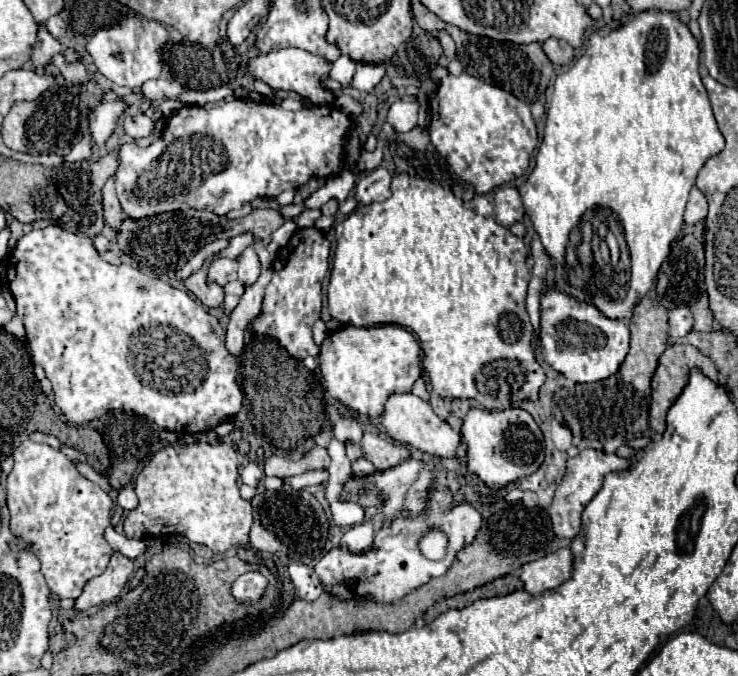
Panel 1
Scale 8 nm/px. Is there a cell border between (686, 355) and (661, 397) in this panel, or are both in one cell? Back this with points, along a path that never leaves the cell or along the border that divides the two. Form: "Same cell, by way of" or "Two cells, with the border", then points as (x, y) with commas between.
Same cell, by way of (678, 378)

